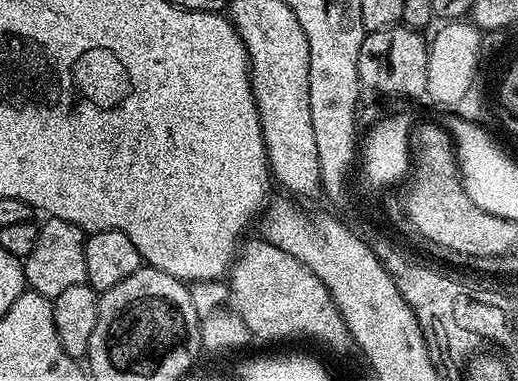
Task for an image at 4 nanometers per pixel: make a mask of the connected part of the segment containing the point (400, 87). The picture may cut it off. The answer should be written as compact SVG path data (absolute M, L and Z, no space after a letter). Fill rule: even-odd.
M394 26L366 35L363 46L359 46L359 78L361 87L373 96L422 96L427 93L427 62L429 61L429 46L424 36L416 28Z

